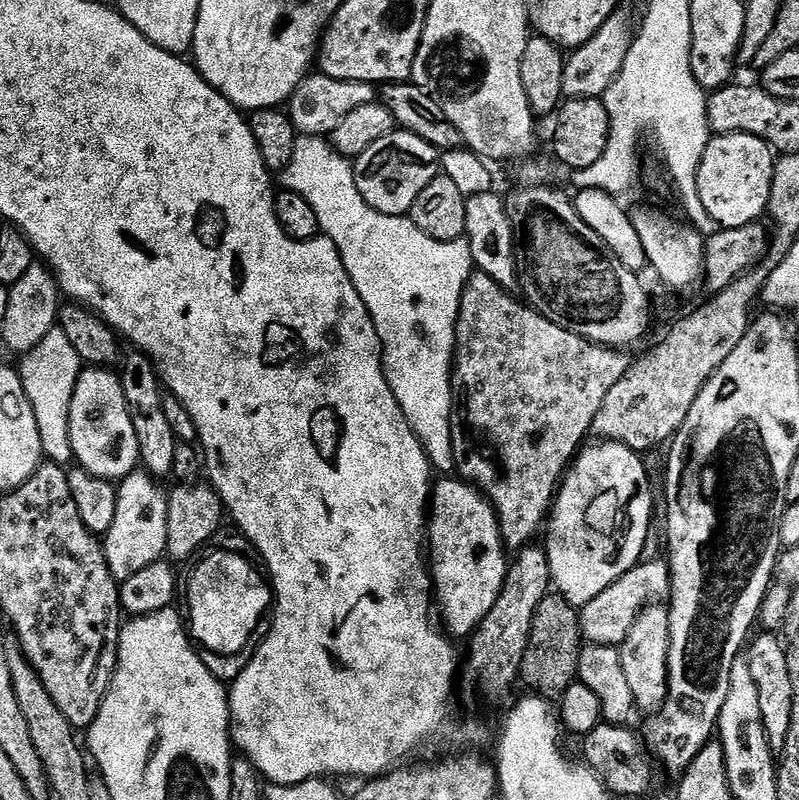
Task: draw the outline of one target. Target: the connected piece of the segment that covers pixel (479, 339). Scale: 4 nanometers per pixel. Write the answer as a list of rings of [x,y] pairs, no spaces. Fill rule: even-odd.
[[[479,270],[473,271],[462,290],[462,302],[456,323],[456,350],[452,370],[452,394],[454,397],[452,441],[454,442],[456,472],[467,483],[479,488],[492,503],[492,507],[496,510],[496,517],[500,520],[500,537],[504,540],[505,549],[519,550],[529,547],[535,541],[532,539],[539,532],[541,535],[542,525],[549,519],[557,491],[566,475],[566,469],[573,457],[577,455],[581,445],[589,439],[594,418],[598,414],[598,410],[602,410],[602,401],[606,399],[606,394],[610,394],[610,389],[617,384],[618,378],[622,378],[622,374],[626,374],[630,357],[628,357],[627,351],[608,348],[605,344],[595,344],[592,340],[582,338],[578,334],[550,322],[523,299],[515,300],[512,295],[513,293],[509,289],[498,286],[498,282],[494,282],[494,278],[490,278],[485,272]]]

